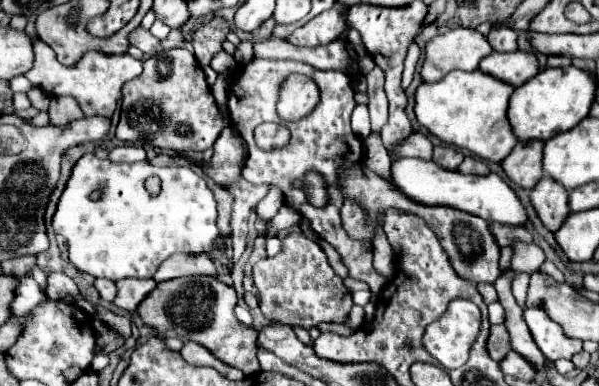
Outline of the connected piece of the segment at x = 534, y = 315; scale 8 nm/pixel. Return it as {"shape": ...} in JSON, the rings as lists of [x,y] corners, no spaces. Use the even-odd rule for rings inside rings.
{"shape":[[[524,309],[524,321],[546,359],[572,359],[572,355],[582,351],[582,341],[566,337],[562,327],[552,321],[542,309]]]}

